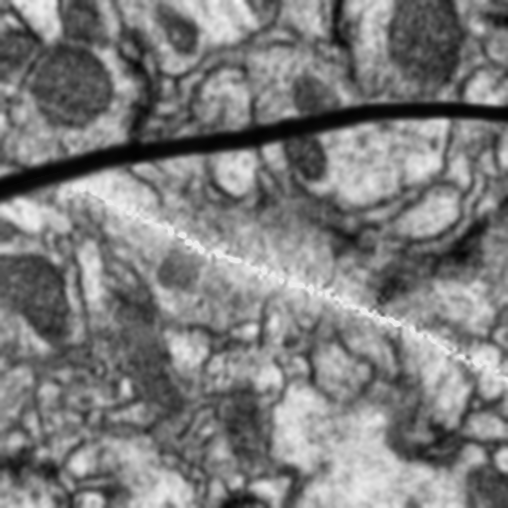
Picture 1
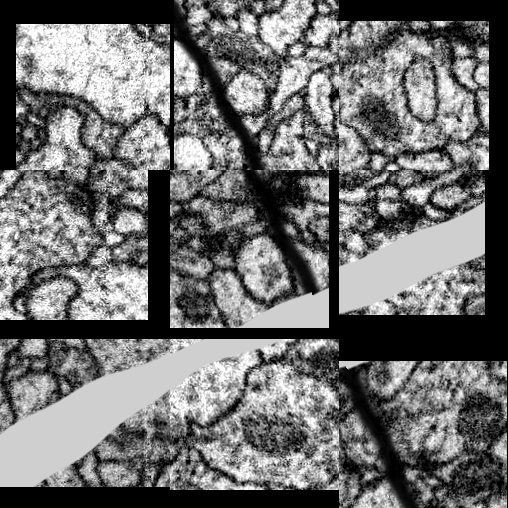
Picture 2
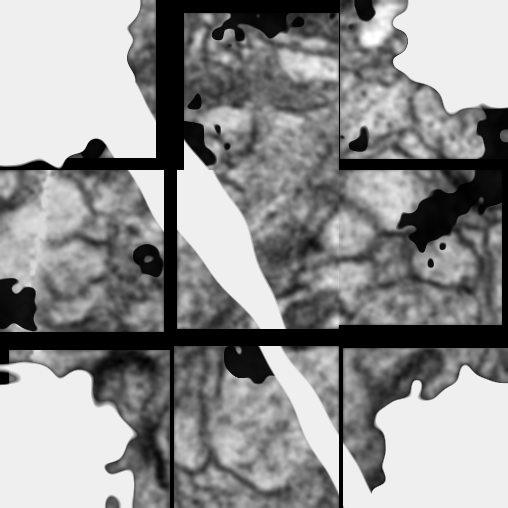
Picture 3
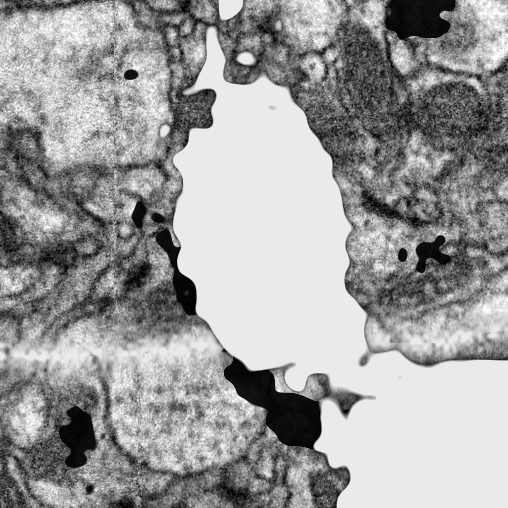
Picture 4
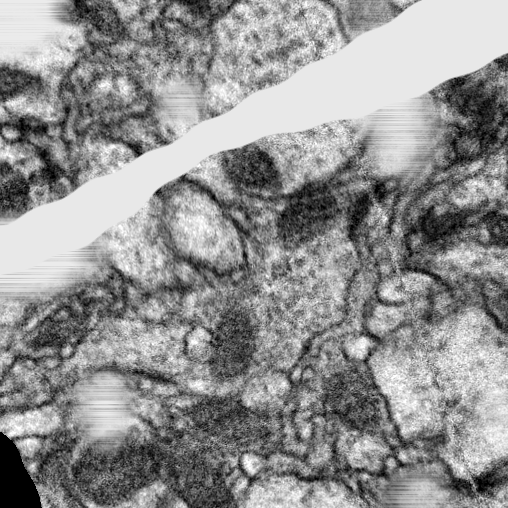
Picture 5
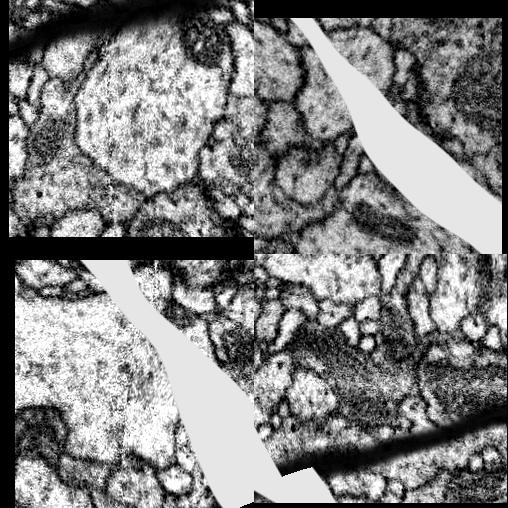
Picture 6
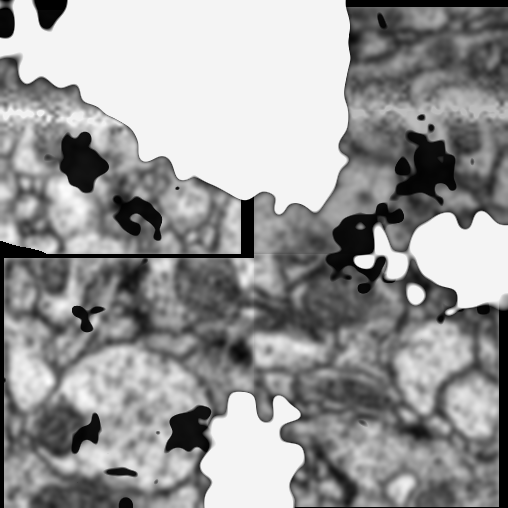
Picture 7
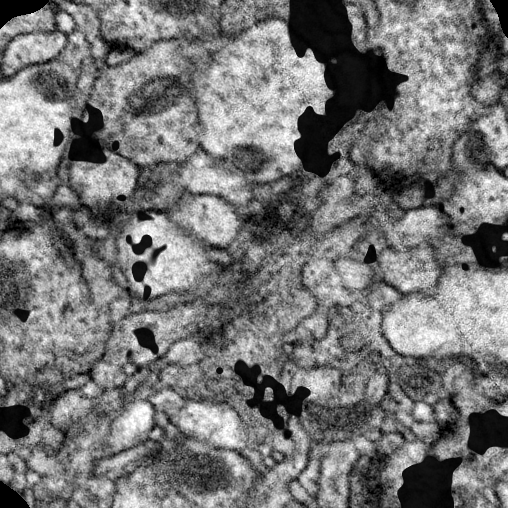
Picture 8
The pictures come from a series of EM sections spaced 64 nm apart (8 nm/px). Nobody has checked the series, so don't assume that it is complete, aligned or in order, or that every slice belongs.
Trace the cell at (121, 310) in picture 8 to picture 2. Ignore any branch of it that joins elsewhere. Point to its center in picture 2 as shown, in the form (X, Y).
(356, 243)

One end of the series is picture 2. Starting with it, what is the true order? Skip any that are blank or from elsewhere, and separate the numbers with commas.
2, 8, 3, 1, 6, 5, 4, 7

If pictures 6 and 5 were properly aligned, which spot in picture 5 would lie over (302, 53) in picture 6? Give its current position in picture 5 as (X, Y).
(190, 264)

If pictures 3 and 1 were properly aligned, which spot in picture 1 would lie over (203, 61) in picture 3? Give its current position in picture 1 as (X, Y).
(137, 403)

